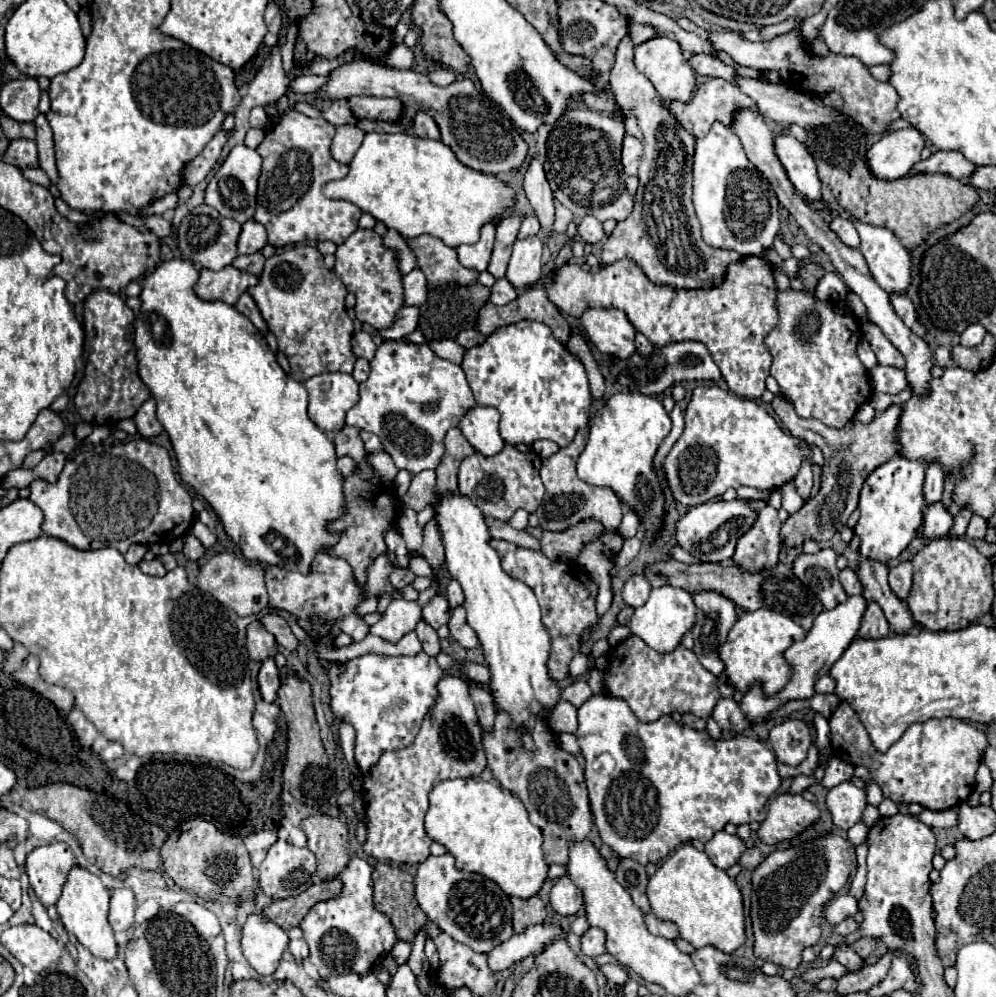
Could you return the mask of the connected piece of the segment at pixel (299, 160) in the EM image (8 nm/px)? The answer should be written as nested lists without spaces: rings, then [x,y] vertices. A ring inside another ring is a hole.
[[[288,111],[278,125],[274,125],[260,147],[256,149],[264,163],[262,163],[262,175],[258,181],[258,205],[254,213],[254,221],[262,223],[268,233],[268,243],[276,249],[282,249],[284,245],[292,243],[302,243],[302,241],[332,241],[336,245],[342,245],[356,229],[358,229],[358,219],[362,211],[348,203],[348,201],[330,201],[324,193],[322,187],[328,181],[342,179],[348,173],[348,165],[342,165],[330,157],[330,141],[334,137],[334,127],[324,119],[324,117],[306,117],[304,113],[298,111]]]

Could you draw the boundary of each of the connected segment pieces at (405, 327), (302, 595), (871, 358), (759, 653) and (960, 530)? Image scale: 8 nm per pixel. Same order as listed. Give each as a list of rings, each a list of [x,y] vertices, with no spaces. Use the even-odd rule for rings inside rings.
[[[402,307],[396,313],[394,325],[388,329],[376,329],[372,335],[382,339],[404,339],[408,333],[412,333],[418,325],[418,307]]]
[[[320,551],[314,557],[308,573],[290,571],[290,569],[284,569],[278,565],[270,565],[270,567],[266,567],[266,589],[270,595],[268,607],[284,609],[284,611],[296,615],[298,619],[320,617],[320,619],[334,621],[336,627],[340,627],[344,633],[348,633],[354,641],[362,641],[370,633],[370,625],[364,621],[362,615],[356,613],[356,607],[368,597],[382,599],[384,595],[394,593],[396,589],[388,579],[394,569],[398,569],[398,567],[394,563],[390,563],[388,553],[382,553],[368,567],[368,581],[366,581],[364,589],[360,589],[360,585],[356,585],[356,577],[352,577],[352,567],[348,565],[348,561],[344,561],[340,557],[330,557],[324,551]]]
[[[862,339],[862,341],[858,343],[858,357],[860,357],[860,361],[864,363],[866,369],[872,369],[872,367],[878,363],[878,361],[876,361],[876,355],[872,353],[872,349],[870,349],[870,345],[868,345],[866,339]]]
[[[756,609],[744,613],[736,625],[730,629],[726,643],[720,649],[720,661],[724,663],[724,675],[728,683],[738,689],[742,695],[752,689],[752,685],[760,685],[766,697],[772,697],[788,685],[790,665],[784,661],[784,649],[792,645],[796,639],[804,639],[806,631],[796,625],[790,617],[776,613],[772,609]]]
[[[960,507],[960,513],[954,517],[954,525],[950,529],[950,537],[964,537],[970,517],[972,517],[972,511],[968,507]]]

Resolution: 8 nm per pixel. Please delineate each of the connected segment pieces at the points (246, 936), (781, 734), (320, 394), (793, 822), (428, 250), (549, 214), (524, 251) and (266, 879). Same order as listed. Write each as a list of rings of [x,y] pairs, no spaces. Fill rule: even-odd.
[[[254,913],[242,927],[242,953],[246,961],[260,973],[272,975],[288,947],[288,935],[262,913]]]
[[[788,719],[772,727],[768,743],[776,753],[778,761],[796,767],[806,759],[806,751],[812,745],[812,737],[804,721]]]
[[[322,373],[304,383],[310,403],[310,419],[328,435],[344,427],[348,409],[358,403],[358,383],[348,373]]]
[[[778,793],[770,799],[768,817],[760,823],[758,837],[762,843],[774,845],[792,839],[820,817],[816,803],[806,801],[800,793]]]
[[[432,235],[410,239],[408,247],[416,255],[416,267],[426,275],[428,291],[446,285],[474,285],[478,281],[480,273],[460,265],[456,249],[444,245]]]
[[[534,157],[530,161],[530,165],[528,165],[526,173],[524,173],[524,183],[522,185],[524,185],[526,197],[530,199],[532,209],[536,211],[536,215],[538,215],[538,219],[542,223],[542,229],[550,235],[552,221],[554,221],[554,197],[552,197],[544,167],[540,165],[538,157]]]
[[[524,237],[514,243],[514,251],[508,263],[506,279],[516,289],[534,287],[542,275],[542,241],[538,237]]]
[[[278,839],[270,849],[260,871],[260,889],[272,899],[288,899],[304,893],[316,875],[316,857],[310,849],[298,849]]]

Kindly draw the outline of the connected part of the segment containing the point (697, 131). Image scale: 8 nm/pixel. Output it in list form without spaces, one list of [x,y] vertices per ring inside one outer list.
[[[710,79],[700,85],[688,103],[670,103],[670,111],[694,137],[704,137],[714,121],[730,125],[732,113],[740,107],[754,109],[754,103],[734,83],[724,79]]]

